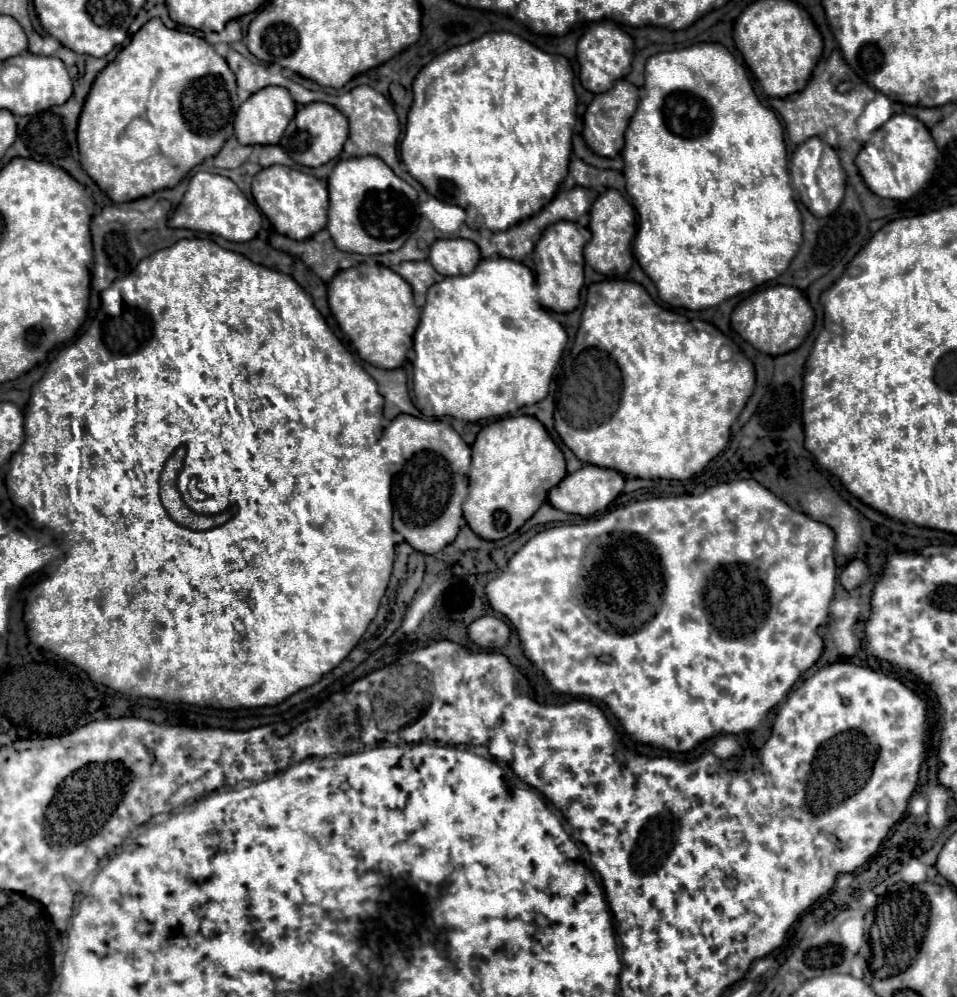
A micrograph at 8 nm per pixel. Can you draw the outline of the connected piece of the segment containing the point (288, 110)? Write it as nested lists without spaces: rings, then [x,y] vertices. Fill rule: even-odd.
[[[273,86],[273,88],[263,88],[261,92],[251,94],[241,108],[237,110],[235,116],[235,136],[241,144],[279,144],[289,120],[295,116],[295,102],[289,96],[287,88]]]

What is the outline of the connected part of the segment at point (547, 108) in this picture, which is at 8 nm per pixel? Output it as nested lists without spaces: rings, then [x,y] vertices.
[[[487,32],[481,38],[463,44],[463,46],[453,46],[447,52],[435,56],[413,80],[413,104],[407,114],[407,126],[405,126],[405,136],[401,140],[401,158],[409,170],[409,174],[425,186],[425,190],[435,196],[441,202],[447,204],[457,204],[467,212],[467,226],[473,230],[487,228],[491,232],[501,232],[517,222],[537,214],[543,206],[547,206],[563,178],[567,176],[567,166],[571,158],[571,136],[573,136],[573,126],[575,126],[575,104],[577,96],[573,90],[573,70],[567,62],[567,58],[559,54],[547,54],[541,48],[533,46],[531,42],[519,38],[513,32]]]

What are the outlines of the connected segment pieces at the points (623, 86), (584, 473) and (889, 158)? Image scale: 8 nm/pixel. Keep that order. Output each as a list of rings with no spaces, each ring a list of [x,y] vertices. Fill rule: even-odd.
[[[617,80],[609,92],[601,92],[593,98],[593,102],[589,104],[585,112],[583,138],[595,154],[605,156],[605,158],[615,158],[623,150],[625,128],[629,126],[629,120],[633,112],[637,110],[637,102],[639,102],[639,88],[627,80]]]
[[[585,464],[577,472],[567,474],[565,480],[561,480],[561,484],[557,484],[549,492],[549,504],[555,506],[561,512],[567,512],[567,514],[591,516],[591,514],[603,512],[621,494],[623,486],[625,486],[625,478],[617,470],[609,470],[609,468],[599,468],[599,466]]]
[[[895,114],[873,132],[871,140],[859,152],[855,164],[871,192],[881,198],[907,200],[919,190],[923,190],[923,186],[929,182],[935,170],[935,160],[937,146],[925,124],[915,116]]]

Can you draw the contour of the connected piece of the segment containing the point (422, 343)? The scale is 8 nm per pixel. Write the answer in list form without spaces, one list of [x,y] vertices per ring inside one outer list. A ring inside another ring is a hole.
[[[483,258],[471,274],[467,274],[467,276],[447,276],[443,282],[433,284],[433,288],[429,288],[429,292],[427,292],[426,304],[421,310],[419,324],[415,334],[413,334],[415,358],[412,362],[412,388],[414,404],[425,418],[457,418],[457,420],[463,420],[463,422],[477,422],[477,420],[487,420],[487,418],[513,414],[519,408],[529,406],[529,404],[537,404],[547,396],[549,382],[554,378],[567,341],[567,332],[563,330],[563,326],[545,308],[541,308],[541,304],[537,302],[535,278],[533,278],[533,272],[525,264],[521,264],[517,260],[509,260],[509,258]]]

